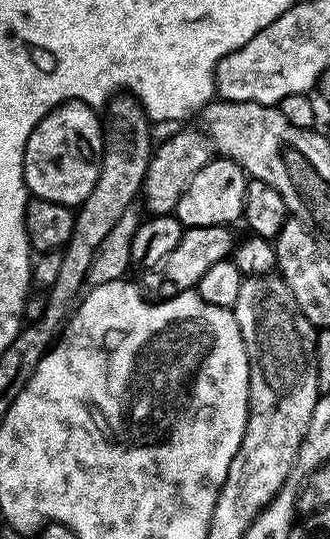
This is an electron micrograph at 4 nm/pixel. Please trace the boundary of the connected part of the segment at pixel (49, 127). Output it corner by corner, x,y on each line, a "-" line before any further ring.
62,103
35,125
25,146
25,185
30,196
76,208
95,189
105,148
103,123
86,103

